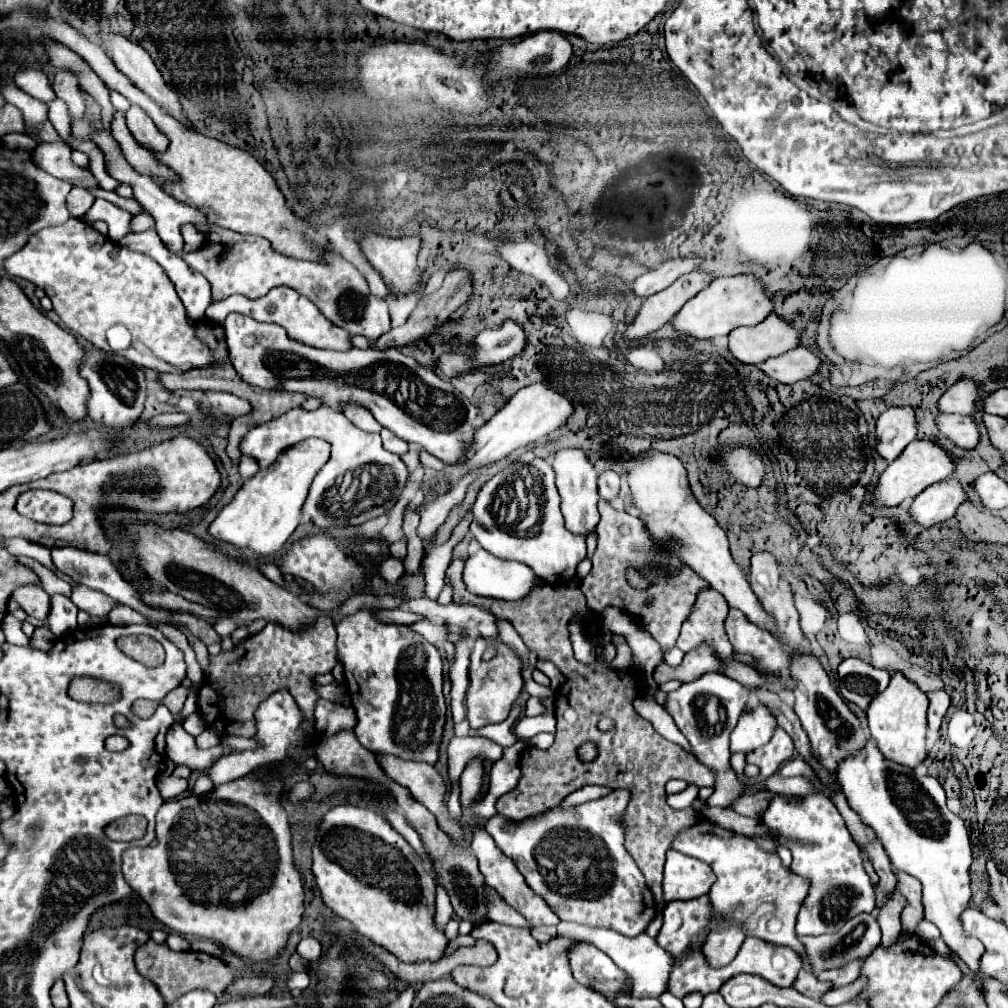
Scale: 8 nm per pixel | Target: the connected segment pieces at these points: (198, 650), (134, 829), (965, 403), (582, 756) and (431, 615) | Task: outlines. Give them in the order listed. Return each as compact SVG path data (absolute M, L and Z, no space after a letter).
M180 627L179 629L186 635L189 644L191 645L196 654L196 659L204 674L206 668L209 665L209 653L207 650L207 646L201 640L192 635L186 628Z
M130 815L107 827L107 837L113 841L135 841L145 835L147 821L141 816Z
M959 381L951 389L947 389L939 401L937 407L941 413L959 413L959 415L971 415L975 409L975 403L983 397L983 391L973 381Z
M583 743L583 745L577 749L577 753L579 753L579 761L589 763L589 761L597 759L597 745L595 745L595 743Z
M429 597L409 599L407 605L409 605L411 613L417 613L417 615L429 619L429 621L439 621L439 623L451 627L451 629L457 627L457 629L473 631L473 633L483 635L487 639L499 637L495 617L483 607L457 605L457 603L439 605L437 601L431 601Z

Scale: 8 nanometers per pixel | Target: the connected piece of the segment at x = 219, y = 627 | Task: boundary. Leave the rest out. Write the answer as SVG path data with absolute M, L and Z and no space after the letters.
M221 616L213 625L215 631L220 635L222 649L229 650L234 647L231 635L236 630L237 625L231 617Z

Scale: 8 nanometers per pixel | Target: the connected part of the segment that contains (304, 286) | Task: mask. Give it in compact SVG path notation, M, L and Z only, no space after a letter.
M197 225L195 229L203 235L203 245L201 249L183 253L181 257L185 257L189 269L197 269L197 273L203 273L207 277L213 289L213 303L223 301L231 295L257 299L265 297L265 293L269 293L273 287L285 285L309 297L331 323L351 335L363 335L373 341L391 329L387 301L375 297L369 291L365 277L343 257L325 253L323 263L297 261L275 253L269 247L269 241L261 237L245 237L217 225Z

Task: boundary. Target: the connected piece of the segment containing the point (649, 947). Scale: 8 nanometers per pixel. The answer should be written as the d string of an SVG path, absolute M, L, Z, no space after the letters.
M561 921L557 925L557 931L561 937L583 937L591 943L595 943L603 953L607 953L617 967L621 967L631 983L633 983L633 995L637 997L661 997L663 993L669 991L669 973L673 971L673 955L665 949L661 949L657 945L655 939L651 939L647 933L635 937L635 939L629 939L621 933L615 933L615 931L609 931L609 929L591 929L591 927L581 927L577 923L565 923Z

